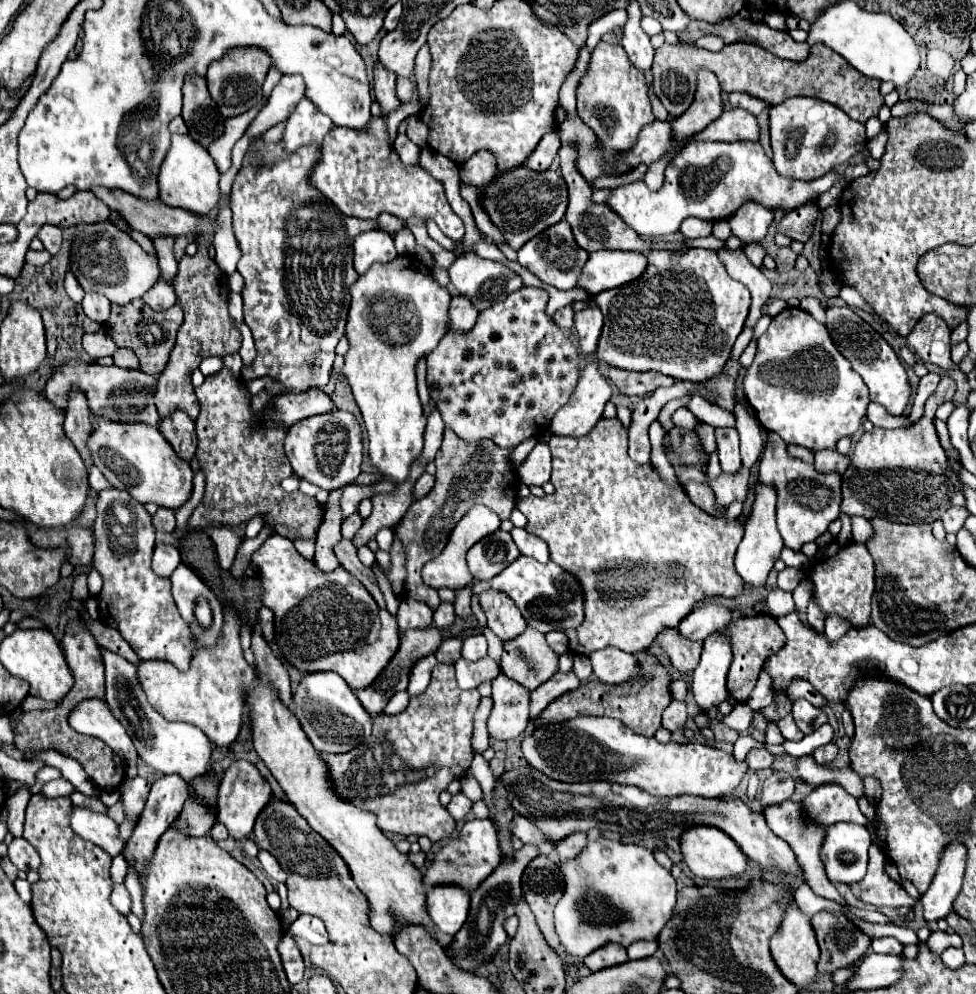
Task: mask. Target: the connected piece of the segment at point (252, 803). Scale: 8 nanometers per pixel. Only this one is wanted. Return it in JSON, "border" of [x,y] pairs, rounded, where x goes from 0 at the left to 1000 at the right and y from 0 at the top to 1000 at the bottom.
{"border":[[[244,764],[238,766],[238,770],[232,774],[227,788],[225,788],[225,800],[223,800],[223,826],[232,830],[232,834],[236,836],[236,840],[240,844],[250,844],[250,840],[258,840],[258,832],[260,826],[264,822],[264,818],[273,812],[273,808],[279,802],[279,794],[275,790],[275,786],[266,780],[266,776],[262,774],[260,768]]]}

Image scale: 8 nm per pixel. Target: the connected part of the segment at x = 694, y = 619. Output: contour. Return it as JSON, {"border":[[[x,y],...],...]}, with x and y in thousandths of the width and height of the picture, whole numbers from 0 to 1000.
{"border":[[[719,607],[693,633],[699,641],[705,641],[707,645],[717,645],[717,643],[723,643],[725,639],[734,637],[748,623],[750,623],[750,617],[742,609]]]}

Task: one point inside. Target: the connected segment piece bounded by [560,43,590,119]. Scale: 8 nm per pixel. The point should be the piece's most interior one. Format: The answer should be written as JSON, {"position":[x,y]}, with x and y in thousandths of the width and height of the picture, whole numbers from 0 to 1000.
{"position":[582,93]}

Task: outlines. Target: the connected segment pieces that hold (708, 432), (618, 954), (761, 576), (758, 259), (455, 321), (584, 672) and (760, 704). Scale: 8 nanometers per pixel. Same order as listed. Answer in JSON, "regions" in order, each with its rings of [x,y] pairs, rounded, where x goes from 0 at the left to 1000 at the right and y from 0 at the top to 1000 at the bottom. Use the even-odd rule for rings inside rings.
{"regions":[[[[717,426],[717,428],[713,428],[711,432],[713,432],[713,434],[717,436],[717,440],[719,440],[721,454],[725,454],[725,458],[730,458],[730,450],[734,450],[734,444],[732,444],[732,434],[730,434],[730,430],[727,430],[727,428],[723,428],[723,426]]],[[[621,949],[619,953],[613,953],[611,957],[607,957],[607,961],[602,961],[602,965],[598,965],[598,971],[605,977],[615,977],[627,971],[635,971],[643,967],[641,955],[635,953],[635,949]]],[[[775,484],[775,502],[770,508],[770,516],[764,526],[762,542],[756,548],[754,556],[754,572],[758,580],[768,591],[781,591],[785,587],[785,580],[793,566],[799,562],[799,554],[803,552],[803,544],[795,532],[795,492],[793,488],[783,488]]],[[[768,244],[762,247],[762,254],[768,264],[779,270],[782,266],[783,258],[785,257],[784,251],[778,244]]],[[[475,297],[465,299],[461,305],[461,333],[482,333],[488,325],[490,313],[484,309],[482,301],[475,301]]],[[[588,661],[588,675],[592,681],[602,683],[607,679],[607,669],[602,661]]],[[[785,675],[779,677],[775,693],[770,695],[770,701],[766,703],[766,709],[775,715],[775,713],[783,713],[789,707],[793,707],[793,693],[791,693],[791,683]]]]}

